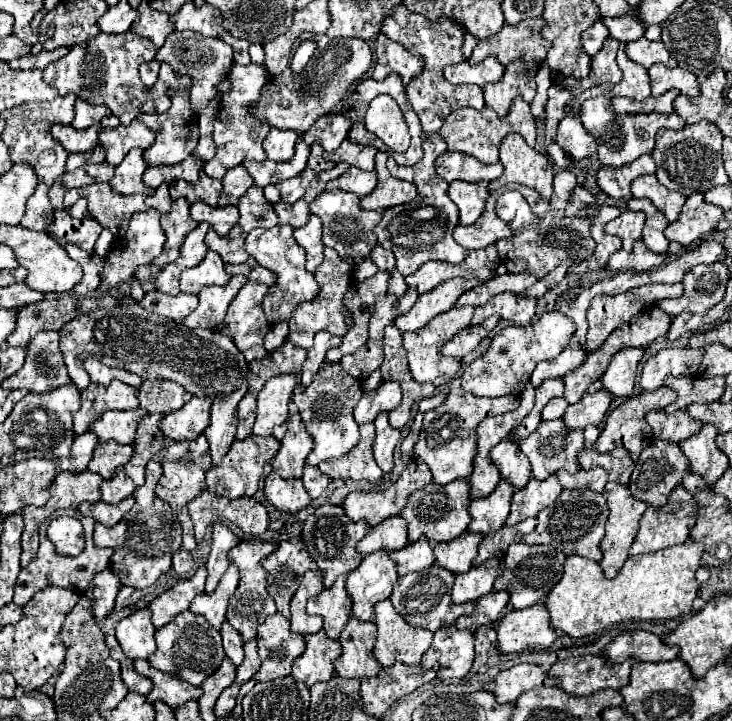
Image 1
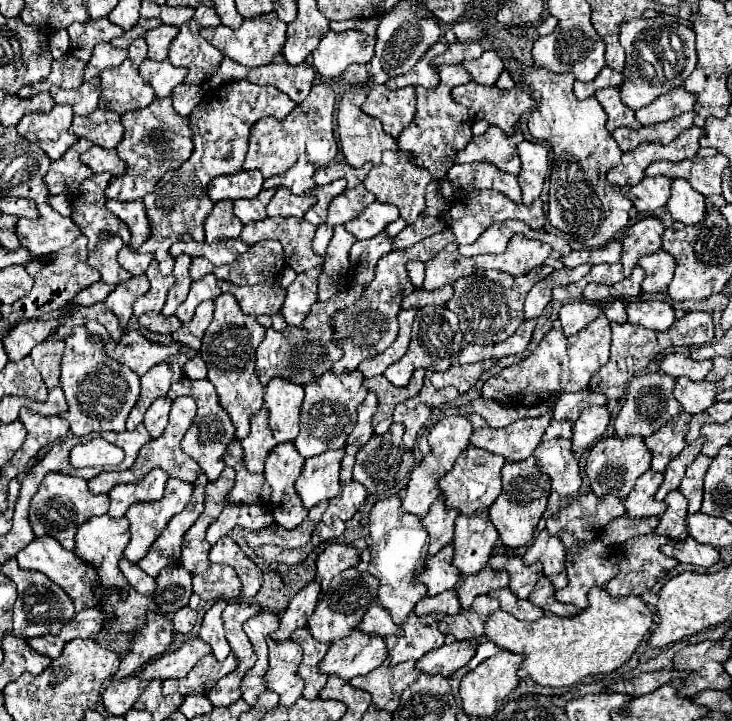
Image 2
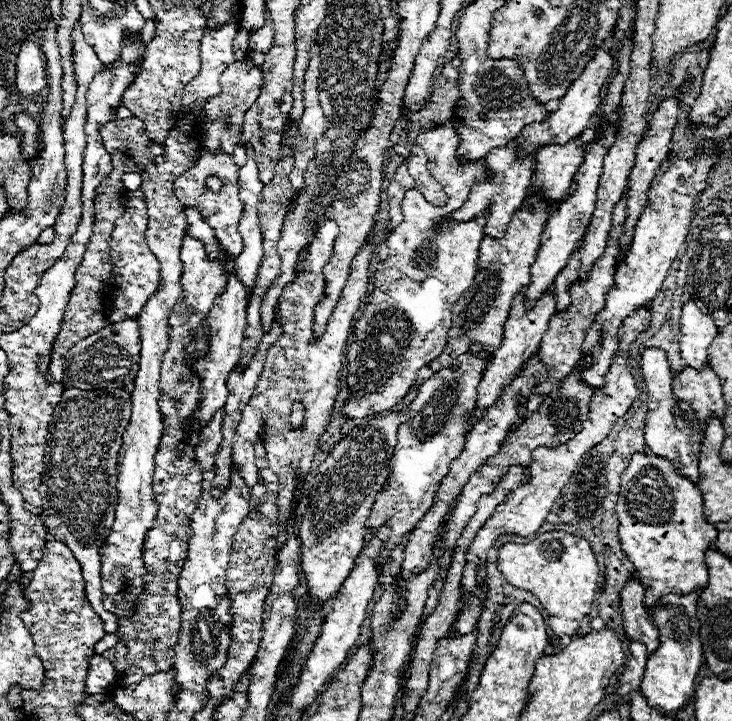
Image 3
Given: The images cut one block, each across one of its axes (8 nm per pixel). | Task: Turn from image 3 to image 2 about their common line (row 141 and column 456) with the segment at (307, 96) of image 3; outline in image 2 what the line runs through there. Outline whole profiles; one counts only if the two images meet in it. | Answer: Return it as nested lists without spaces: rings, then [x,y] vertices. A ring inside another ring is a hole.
[[[540,266],[536,270],[530,270],[524,276],[510,276],[504,272],[488,270],[488,272],[476,272],[472,276],[460,278],[454,284],[454,296],[446,306],[458,316],[460,332],[464,334],[464,340],[468,344],[488,346],[488,344],[498,344],[510,338],[516,332],[516,328],[524,322],[522,304],[524,304],[526,294],[536,282],[552,274],[552,270],[554,268],[550,266]]]

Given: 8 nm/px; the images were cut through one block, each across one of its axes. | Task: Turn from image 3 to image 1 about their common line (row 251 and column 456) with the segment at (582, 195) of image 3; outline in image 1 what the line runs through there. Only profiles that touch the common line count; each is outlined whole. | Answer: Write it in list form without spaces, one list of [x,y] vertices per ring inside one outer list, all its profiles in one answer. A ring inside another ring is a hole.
[[[460,534],[452,542],[440,542],[434,546],[436,564],[444,570],[450,570],[452,574],[468,572],[474,564],[474,558],[478,556],[478,544],[482,536],[480,534]]]

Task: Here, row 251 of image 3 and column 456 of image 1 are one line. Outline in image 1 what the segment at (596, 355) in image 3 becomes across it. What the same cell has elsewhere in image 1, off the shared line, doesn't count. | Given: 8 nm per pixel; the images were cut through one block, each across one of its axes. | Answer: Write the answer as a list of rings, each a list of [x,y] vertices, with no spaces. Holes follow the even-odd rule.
[[[446,626],[444,630],[436,630],[430,648],[426,650],[422,658],[422,668],[430,670],[434,664],[438,664],[438,678],[450,680],[450,678],[464,678],[468,676],[474,662],[474,644],[472,644],[472,630],[458,630],[456,626]]]

